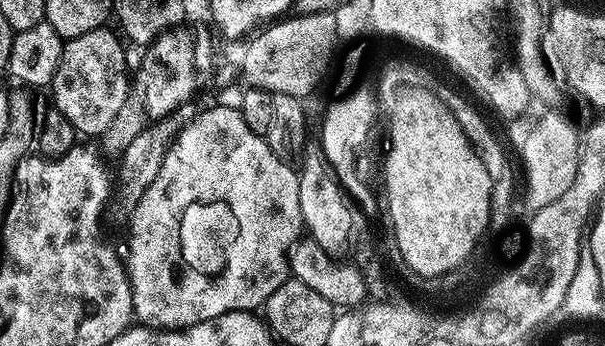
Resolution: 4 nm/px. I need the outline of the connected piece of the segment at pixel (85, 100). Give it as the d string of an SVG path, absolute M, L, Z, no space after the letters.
M94 29L70 38L63 46L61 63L57 63L57 71L49 86L49 92L55 96L54 108L59 109L61 115L73 123L76 134L82 136L83 133L87 137L106 134L109 123L117 119L117 113L132 92L131 81L127 78L124 42L120 34L112 29Z

